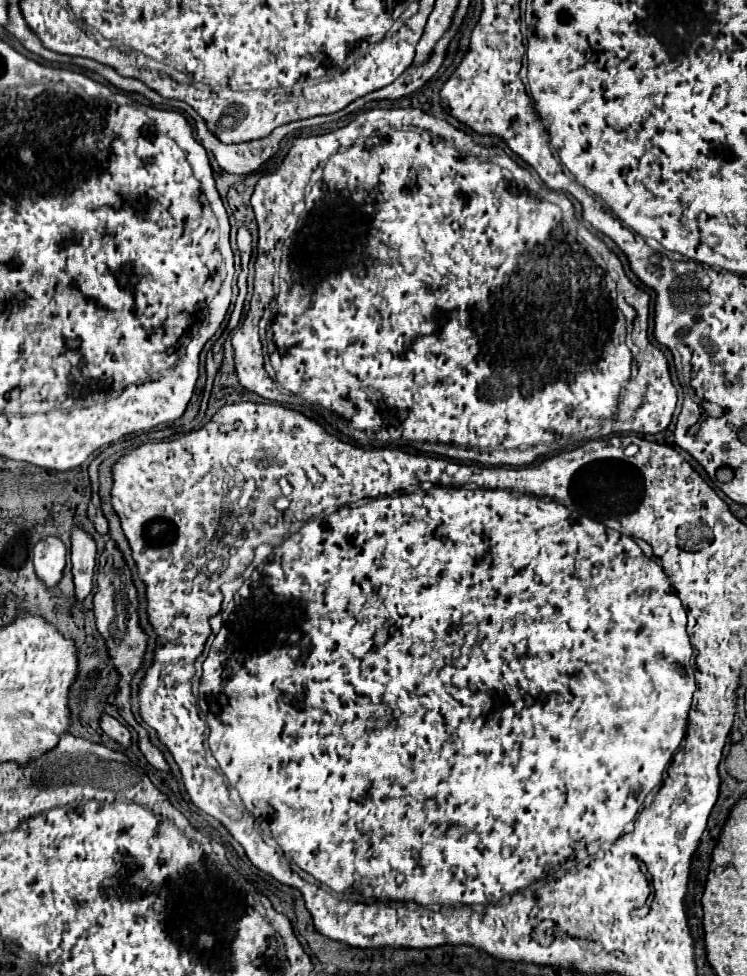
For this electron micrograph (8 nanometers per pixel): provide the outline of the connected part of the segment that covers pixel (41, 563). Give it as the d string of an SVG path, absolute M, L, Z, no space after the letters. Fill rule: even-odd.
M48 536L34 546L34 572L42 584L52 590L62 580L66 566L66 546L62 540Z

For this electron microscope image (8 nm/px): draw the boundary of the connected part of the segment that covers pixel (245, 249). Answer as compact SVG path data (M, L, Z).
M240 226L240 230L238 230L238 250L242 256L242 274L246 276L250 254L252 254L252 236L250 236L248 228L244 228L244 226Z

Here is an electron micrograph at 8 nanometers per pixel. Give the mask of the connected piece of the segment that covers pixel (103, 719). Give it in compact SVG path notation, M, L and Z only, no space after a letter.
M104 714L104 716L100 716L100 728L112 738L112 740L116 740L120 746L130 746L130 732L116 720L116 718L112 718L112 716L108 716L108 714Z

